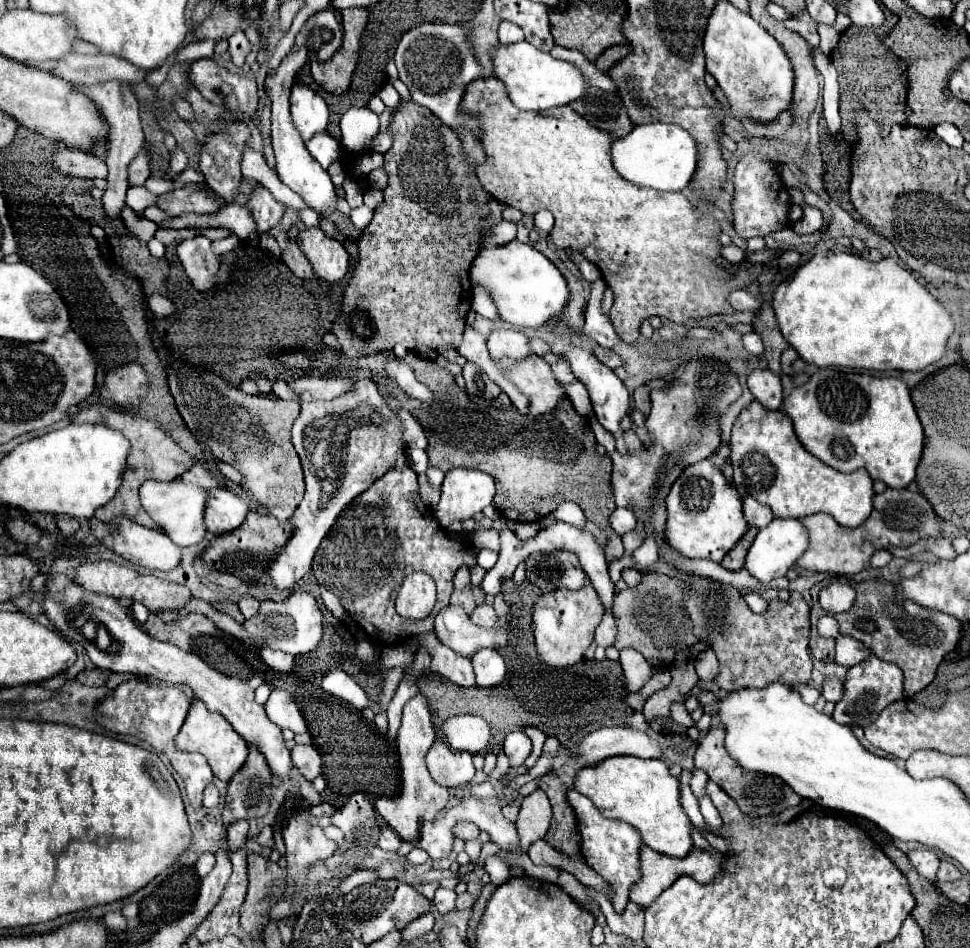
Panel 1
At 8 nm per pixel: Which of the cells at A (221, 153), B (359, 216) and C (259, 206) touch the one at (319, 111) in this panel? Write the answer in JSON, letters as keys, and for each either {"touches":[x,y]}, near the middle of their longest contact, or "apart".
{"A":"apart","B":"apart","C":"apart"}

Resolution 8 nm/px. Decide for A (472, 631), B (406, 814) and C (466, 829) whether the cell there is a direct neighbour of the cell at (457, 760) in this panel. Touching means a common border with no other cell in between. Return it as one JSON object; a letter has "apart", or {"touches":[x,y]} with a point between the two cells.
{"A":"apart","B":{"touches":[428,769]},"C":"apart"}

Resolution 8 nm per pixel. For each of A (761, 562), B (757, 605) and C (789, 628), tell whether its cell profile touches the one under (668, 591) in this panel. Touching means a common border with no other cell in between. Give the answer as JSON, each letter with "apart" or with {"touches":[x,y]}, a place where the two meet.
{"A":"apart","B":"apart","C":{"touches":[687,613]}}

